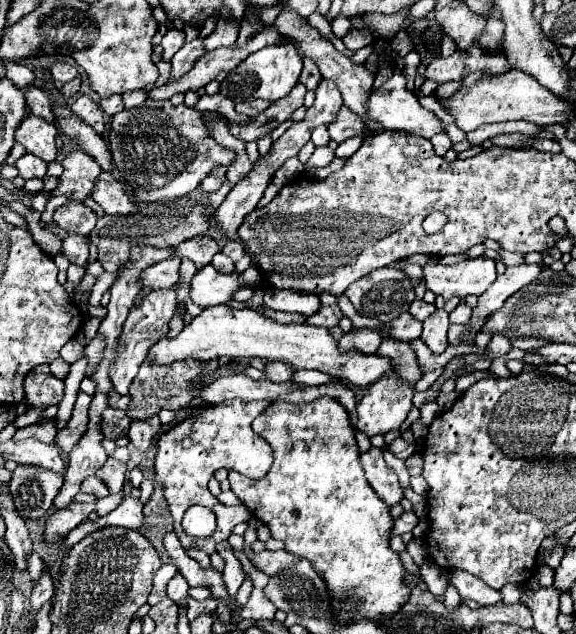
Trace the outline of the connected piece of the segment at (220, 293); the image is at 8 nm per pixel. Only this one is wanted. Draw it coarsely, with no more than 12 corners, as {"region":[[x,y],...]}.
{"region":[[209,264],[195,272],[189,294],[207,308],[227,304],[241,288],[237,272],[223,276]]}

